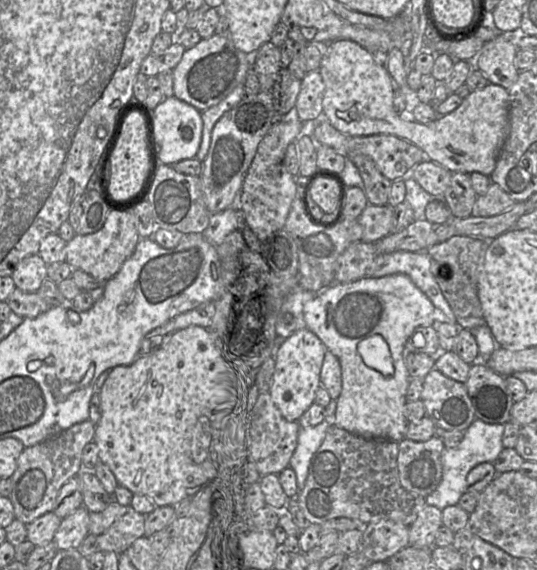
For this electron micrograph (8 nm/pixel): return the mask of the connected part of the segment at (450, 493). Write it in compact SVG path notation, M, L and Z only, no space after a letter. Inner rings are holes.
M475 419L465 430L464 439L456 448L445 448L442 451L443 477L438 487L425 499L427 505L441 510L448 506L457 505L461 496L467 491L467 475L481 463L493 463L503 450L502 436L504 424L489 424Z

